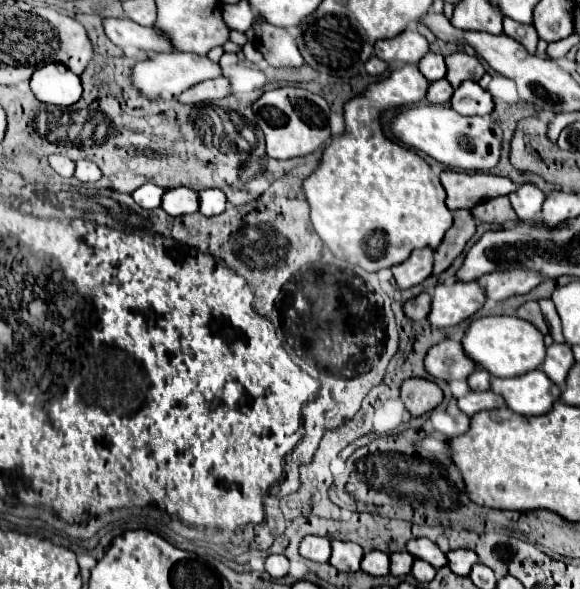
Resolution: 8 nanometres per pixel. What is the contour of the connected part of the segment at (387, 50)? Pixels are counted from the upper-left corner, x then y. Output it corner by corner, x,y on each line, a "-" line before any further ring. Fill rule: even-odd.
405,29
393,39
383,39
375,43
375,55
387,63
419,63
425,53
429,53
429,43
415,29

